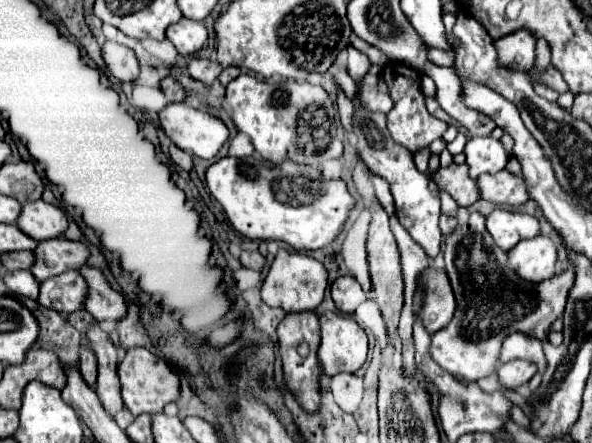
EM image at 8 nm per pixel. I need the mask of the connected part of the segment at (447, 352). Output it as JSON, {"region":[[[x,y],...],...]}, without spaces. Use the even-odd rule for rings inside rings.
{"region":[[[471,213],[467,225],[455,229],[453,235],[445,239],[443,253],[445,269],[457,299],[457,311],[447,327],[433,333],[429,351],[445,371],[463,375],[466,383],[476,381],[480,385],[480,380],[485,379],[493,382],[492,388],[481,385],[483,392],[492,394],[500,389],[498,378],[492,378],[492,374],[499,363],[503,339],[519,331],[533,335],[539,341],[547,341],[551,323],[565,309],[567,293],[573,285],[573,267],[541,283],[519,279],[507,269],[507,253],[503,253],[485,231],[485,217],[481,213]]]}

